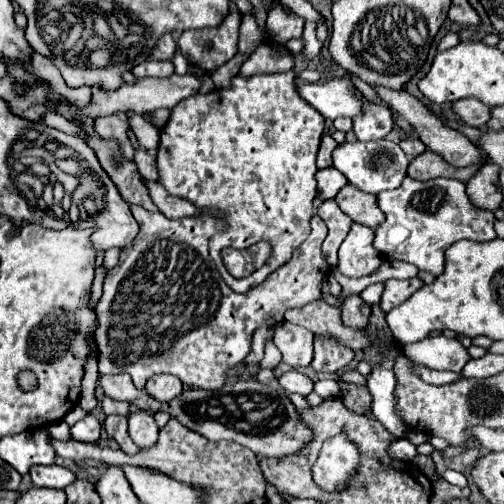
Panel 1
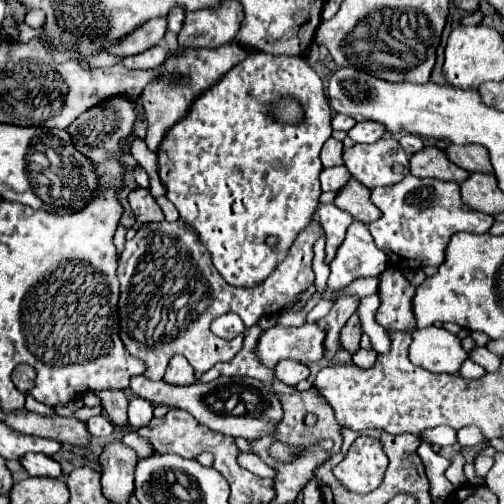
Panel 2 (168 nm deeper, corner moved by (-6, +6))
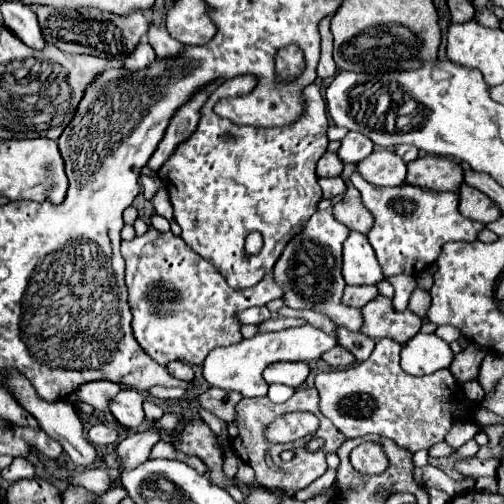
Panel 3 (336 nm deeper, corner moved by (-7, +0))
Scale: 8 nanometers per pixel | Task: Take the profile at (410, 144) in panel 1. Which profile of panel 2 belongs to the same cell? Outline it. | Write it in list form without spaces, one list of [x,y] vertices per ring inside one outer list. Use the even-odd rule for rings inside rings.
[[[406,134],[406,136],[402,136],[402,138],[400,138],[400,144],[402,144],[402,148],[404,148],[408,154],[416,154],[418,150],[424,148],[422,138],[418,138],[418,136],[414,136],[414,134]]]

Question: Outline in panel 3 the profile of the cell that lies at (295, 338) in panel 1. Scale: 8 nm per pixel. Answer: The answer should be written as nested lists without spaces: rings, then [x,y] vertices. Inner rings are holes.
[[[305,324],[301,328],[289,328],[283,332],[259,332],[257,336],[243,340],[241,344],[211,350],[203,364],[203,378],[209,382],[209,386],[237,390],[245,398],[267,396],[269,385],[263,380],[263,368],[267,368],[273,362],[321,360],[321,356],[325,352],[329,352],[335,344],[337,344],[337,340],[333,336],[327,336],[323,330],[313,328],[309,324]]]

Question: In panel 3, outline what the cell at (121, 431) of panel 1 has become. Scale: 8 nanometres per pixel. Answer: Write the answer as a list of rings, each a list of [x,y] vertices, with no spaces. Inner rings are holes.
[[[97,380],[91,384],[83,384],[77,390],[77,396],[81,402],[91,404],[95,410],[109,414],[107,404],[117,396],[117,392],[121,392],[121,386],[115,382],[107,382],[107,380]]]

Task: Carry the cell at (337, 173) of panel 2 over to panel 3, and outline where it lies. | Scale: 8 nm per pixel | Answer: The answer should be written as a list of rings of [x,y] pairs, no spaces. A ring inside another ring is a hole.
[[[319,178],[319,186],[323,188],[323,198],[337,198],[345,192],[345,180],[337,178]]]

